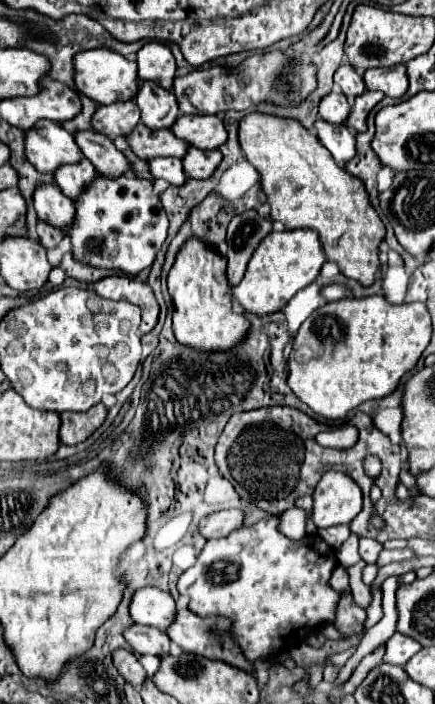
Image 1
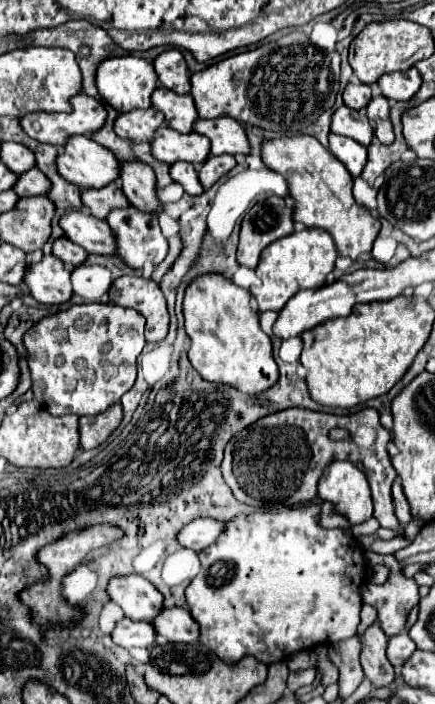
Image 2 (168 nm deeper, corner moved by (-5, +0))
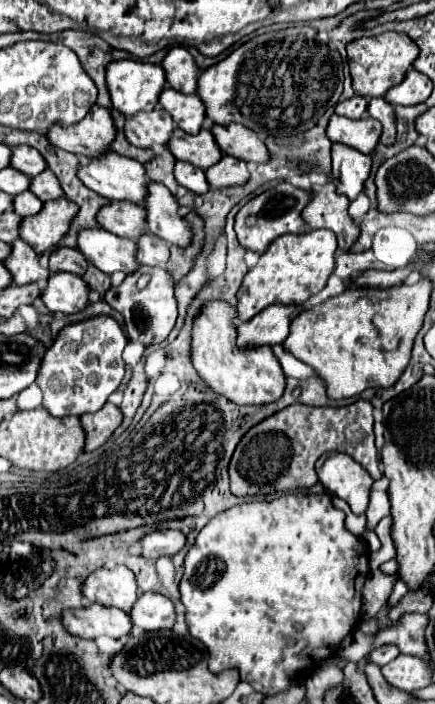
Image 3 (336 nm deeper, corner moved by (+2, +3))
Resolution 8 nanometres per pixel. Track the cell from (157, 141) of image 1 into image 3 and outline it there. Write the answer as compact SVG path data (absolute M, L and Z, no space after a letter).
M176 128L168 140L168 150L176 160L184 160L202 170L206 170L222 158L222 152L216 146L208 128L202 128L198 134L188 134Z

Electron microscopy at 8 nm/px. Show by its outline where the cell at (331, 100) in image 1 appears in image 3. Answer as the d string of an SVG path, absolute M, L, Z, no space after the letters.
M332 114L326 134L332 142L342 142L364 154L370 154L380 138L380 122L368 116L360 120L352 120L352 118Z

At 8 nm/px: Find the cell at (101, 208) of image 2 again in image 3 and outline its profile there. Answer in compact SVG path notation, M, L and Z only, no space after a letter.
M108 200L108 204L104 204L98 210L96 222L104 230L108 230L116 236L134 238L134 240L146 230L144 206L126 202L126 200Z

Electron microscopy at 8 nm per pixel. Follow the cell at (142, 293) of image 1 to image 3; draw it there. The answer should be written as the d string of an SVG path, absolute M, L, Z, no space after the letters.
M140 266L136 272L128 274L118 288L110 288L104 300L124 316L124 326L130 342L140 342L144 346L160 344L172 330L176 322L176 300L174 282L170 274L160 266Z

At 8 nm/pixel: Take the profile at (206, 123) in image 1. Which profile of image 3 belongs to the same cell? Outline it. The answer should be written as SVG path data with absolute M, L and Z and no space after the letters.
M214 124L210 130L214 134L218 148L224 154L242 158L244 162L266 162L268 160L268 150L266 150L264 142L246 126Z

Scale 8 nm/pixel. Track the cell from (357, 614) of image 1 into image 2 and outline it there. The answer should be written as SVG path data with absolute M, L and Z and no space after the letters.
M373 623L363 639L363 653L361 653L361 667L365 671L365 677L375 685L375 687L387 687L393 683L395 679L395 671L393 665L389 663L389 659L385 657L385 649L387 649L387 637L383 633L383 629Z

